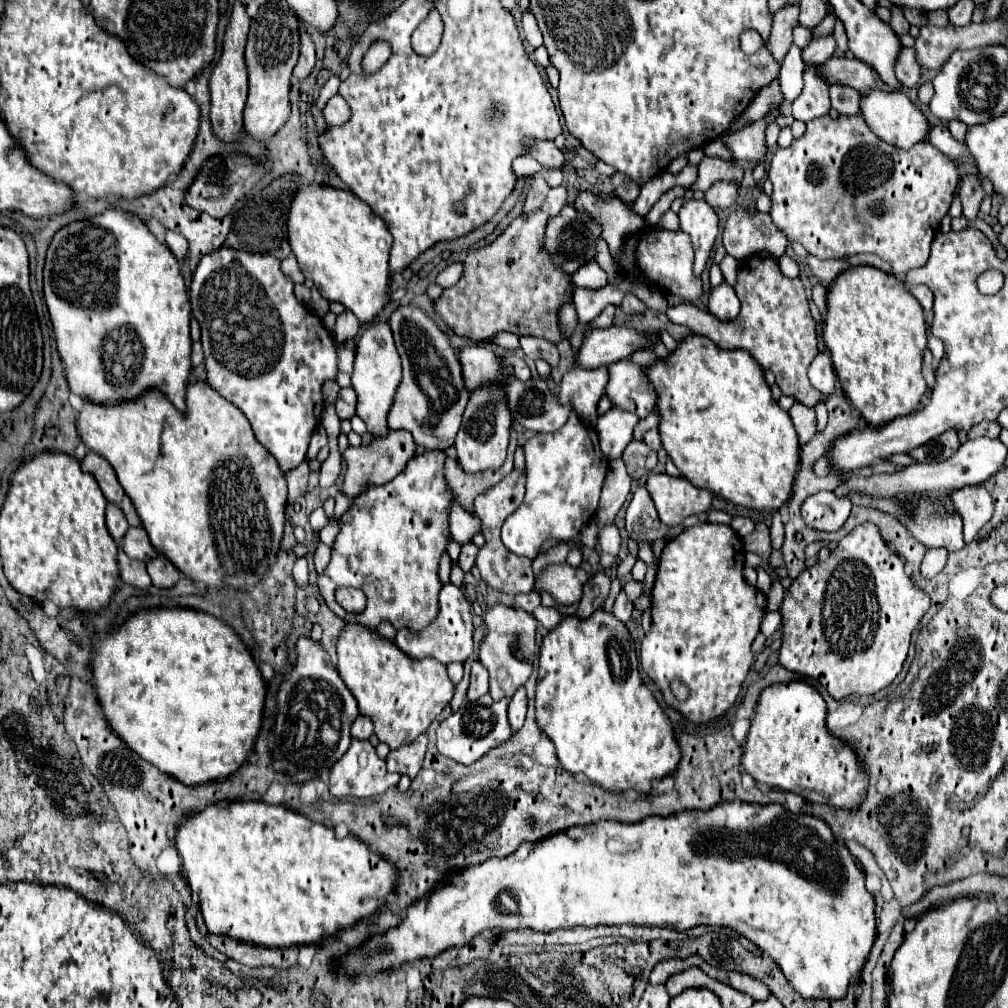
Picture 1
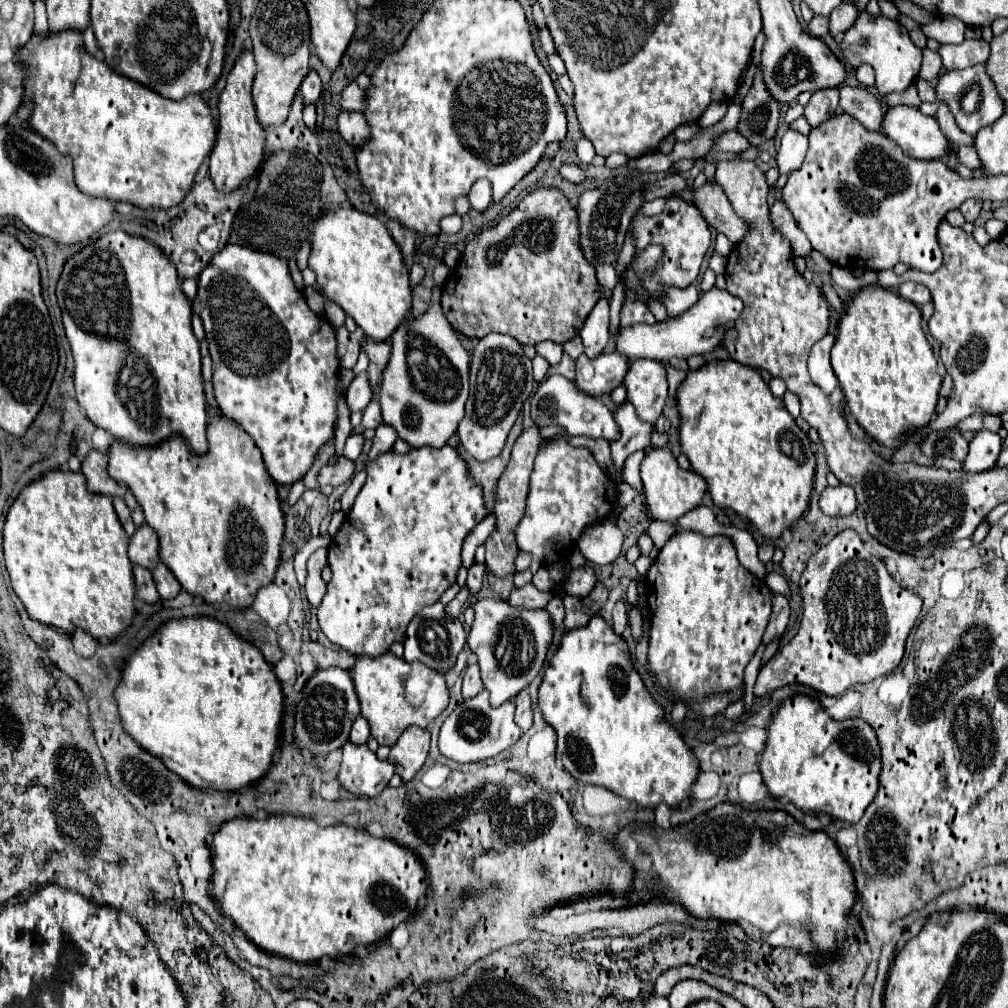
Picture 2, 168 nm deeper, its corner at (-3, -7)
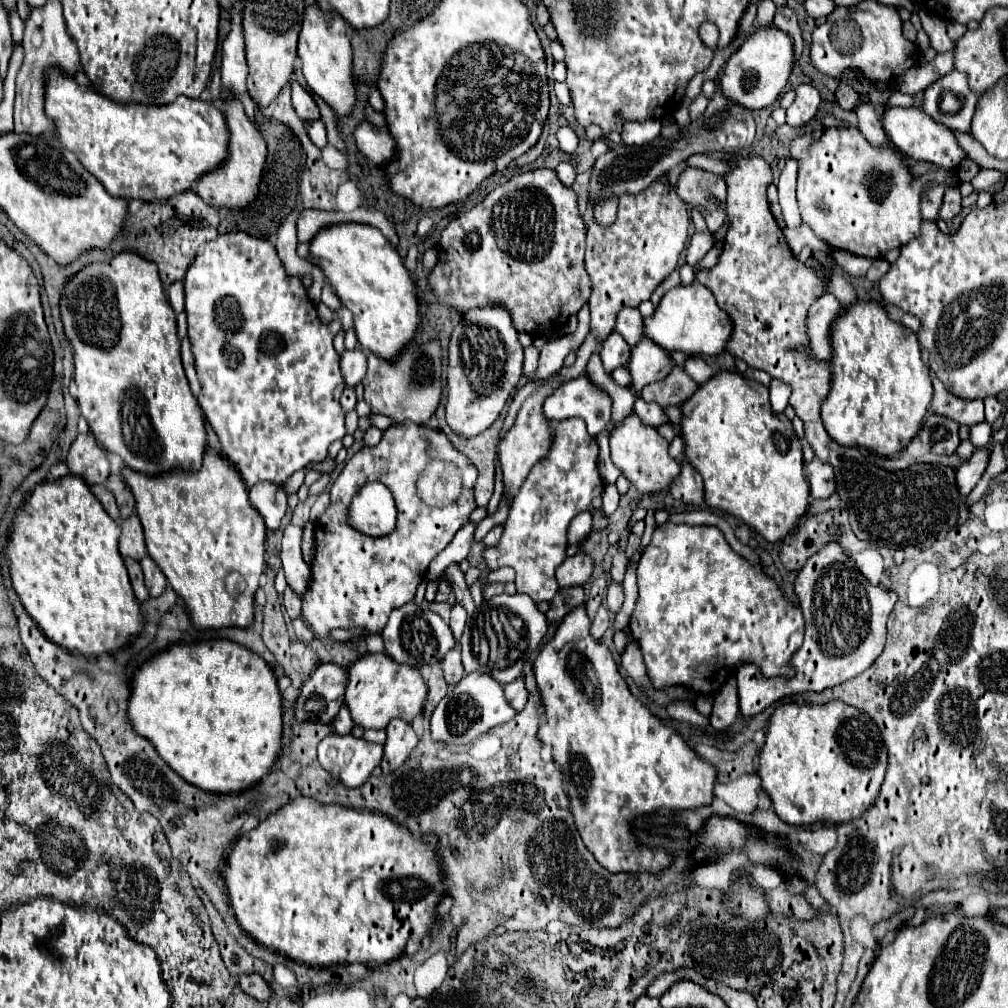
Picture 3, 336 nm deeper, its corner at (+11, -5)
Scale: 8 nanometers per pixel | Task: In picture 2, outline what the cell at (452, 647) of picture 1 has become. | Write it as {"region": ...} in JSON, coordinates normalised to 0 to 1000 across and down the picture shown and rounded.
{"region":[[[429,599],[425,603],[421,603],[419,607],[415,607],[409,617],[405,619],[405,627],[403,627],[403,635],[401,635],[401,655],[403,657],[421,657],[423,661],[435,665],[435,667],[442,667],[452,659],[454,649],[460,645],[462,641],[462,625],[456,617],[456,613],[450,613],[446,609],[442,609],[442,601],[440,599]]]}

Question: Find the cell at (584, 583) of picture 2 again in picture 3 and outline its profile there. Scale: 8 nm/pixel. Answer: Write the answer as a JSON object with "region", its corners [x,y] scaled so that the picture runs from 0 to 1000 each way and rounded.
{"region":[[[573,548],[573,550],[562,554],[554,562],[554,565],[552,565],[554,581],[556,583],[560,583],[560,581],[577,581],[587,571],[587,565],[589,565],[587,552],[581,550],[581,548]]]}

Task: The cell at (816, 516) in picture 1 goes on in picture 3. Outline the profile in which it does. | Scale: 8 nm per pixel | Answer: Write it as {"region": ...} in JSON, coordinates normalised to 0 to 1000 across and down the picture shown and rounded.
{"region":[[[808,452],[800,460],[800,470],[802,470],[802,478],[804,478],[804,488],[808,494],[825,492],[825,488],[829,486],[825,462],[821,462],[819,458],[812,458],[812,454]]]}

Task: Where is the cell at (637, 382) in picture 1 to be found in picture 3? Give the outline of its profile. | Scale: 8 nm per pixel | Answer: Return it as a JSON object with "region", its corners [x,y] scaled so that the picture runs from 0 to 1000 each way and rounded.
{"region":[[[637,335],[627,345],[627,353],[623,359],[623,367],[627,371],[625,385],[631,391],[635,391],[635,387],[641,381],[663,373],[667,363],[669,363],[669,359],[667,359],[665,349],[655,347],[655,343],[651,343],[651,339],[643,339],[643,335]]]}

